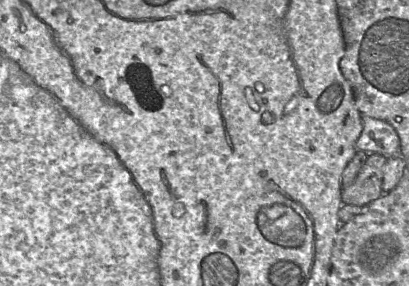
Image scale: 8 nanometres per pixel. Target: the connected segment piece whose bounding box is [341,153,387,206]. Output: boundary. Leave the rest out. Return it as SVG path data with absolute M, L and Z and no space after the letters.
M367 153L367 159L354 182L341 190L343 204L365 206L382 194L381 183L387 158L376 153Z

